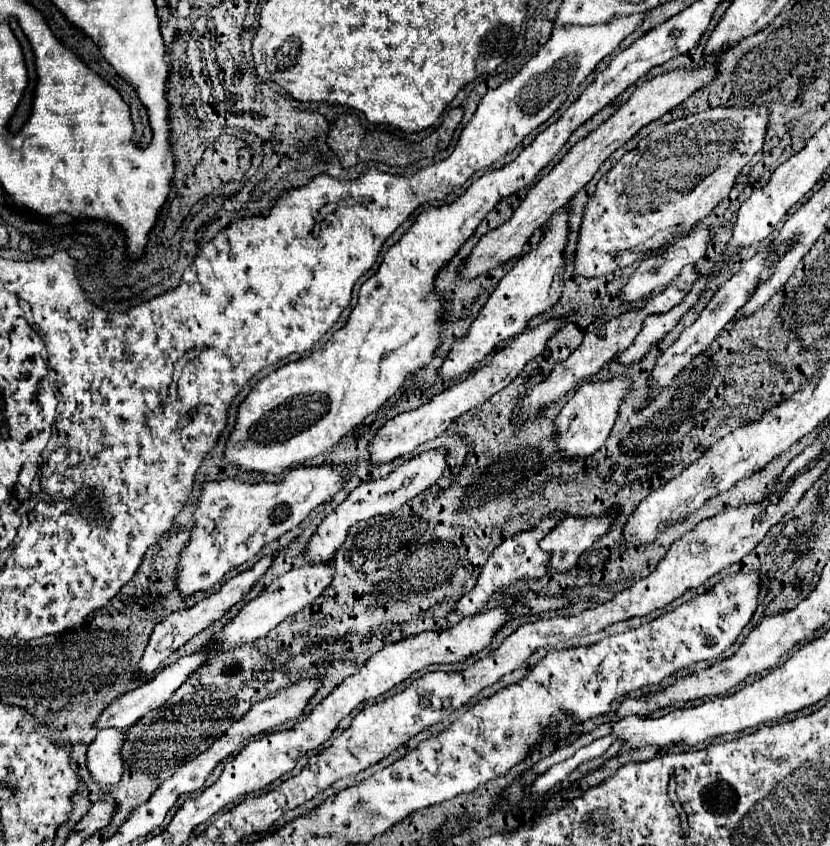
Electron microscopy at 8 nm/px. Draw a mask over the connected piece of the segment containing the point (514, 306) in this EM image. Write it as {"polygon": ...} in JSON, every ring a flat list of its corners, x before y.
{"polygon":[[568,206,556,210,552,218,546,222,546,230,540,244,532,252,520,256,514,268,500,280,486,306,480,310,480,316,472,322,468,336,460,338,446,356,440,368,442,380,458,380,462,376,468,376,470,370,478,362,486,360,502,340,520,334,534,316,552,308,560,300,560,294,564,290,564,250,568,244,568,214]]}

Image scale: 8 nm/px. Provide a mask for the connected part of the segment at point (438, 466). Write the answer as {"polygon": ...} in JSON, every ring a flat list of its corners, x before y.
{"polygon":[[438,448,438,450,428,450,428,452,422,452,418,456,412,456,410,460,406,460,404,464,400,464,394,472,390,472,388,476,380,478,380,480,372,480,372,482,364,482,360,484,358,488,354,488,350,492,350,496,336,508,336,512,328,514,322,524,318,526,316,534,312,536,312,540,308,542,306,546,306,552,304,556,308,556,310,560,316,560,316,562,328,562,334,558,336,550,342,546,342,542,346,540,346,534,350,530,350,526,354,526,356,522,360,520,368,520,372,516,378,516,378,514,388,514,388,512,394,512,398,510,400,506,404,506,408,500,416,498,418,494,422,494,424,490,428,490,444,472,446,468,446,456,448,452,444,448]]}

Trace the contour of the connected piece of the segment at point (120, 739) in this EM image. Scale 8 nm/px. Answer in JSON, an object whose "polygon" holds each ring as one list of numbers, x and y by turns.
{"polygon":[[102,730,96,740,88,746,88,770,94,780,106,790,120,782,122,766,122,744,126,742,126,732,120,730]]}

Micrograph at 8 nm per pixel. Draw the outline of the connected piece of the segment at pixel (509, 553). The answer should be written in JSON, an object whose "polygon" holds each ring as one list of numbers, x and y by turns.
{"polygon":[[554,512,554,514,546,516,546,518,542,518,532,530,526,530,526,532,520,532,520,534,516,534,516,536,506,538,506,540,490,554,488,562,484,564,484,568,482,568,482,572,480,572,480,578,478,578,478,584,474,586,474,590,470,590,468,594,464,594,464,596,460,598,460,602,456,604,456,612,450,614,446,626,452,626,454,622,458,622,458,620,462,620,462,618,466,618,466,616,474,616,476,612,480,612,480,610,486,606,488,598,490,598,496,590,508,588,512,582,516,582,516,580,520,580,520,578,542,578,542,576,548,572,550,554,544,552,538,544,540,544,540,540,542,540,562,518,566,518,564,512]]}

